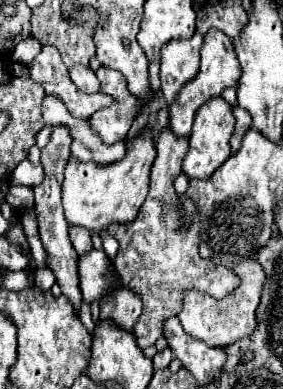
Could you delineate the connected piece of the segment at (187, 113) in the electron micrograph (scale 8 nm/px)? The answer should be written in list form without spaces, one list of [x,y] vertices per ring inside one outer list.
[[[209,30],[209,34],[205,34],[203,38],[199,74],[179,90],[175,102],[169,106],[169,130],[175,136],[189,136],[189,130],[193,126],[193,114],[197,112],[197,108],[203,102],[219,96],[227,86],[233,86],[233,82],[237,82],[237,74],[239,66],[237,66],[237,56],[233,54],[231,38],[225,38],[225,34],[221,34],[219,30]]]

